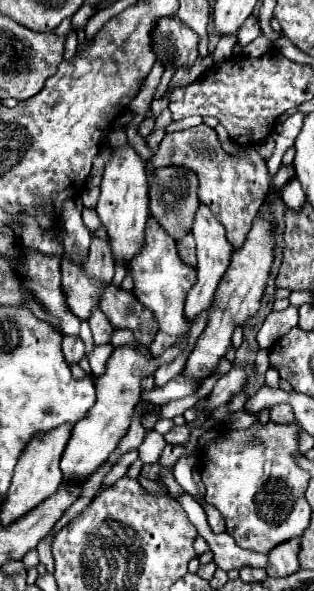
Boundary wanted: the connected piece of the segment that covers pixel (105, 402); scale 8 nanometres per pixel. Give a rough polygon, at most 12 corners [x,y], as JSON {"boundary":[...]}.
{"boundary":[[114,349],[96,403],[74,425],[60,469],[80,487],[116,449],[140,401],[140,375],[188,349],[154,361]]}

